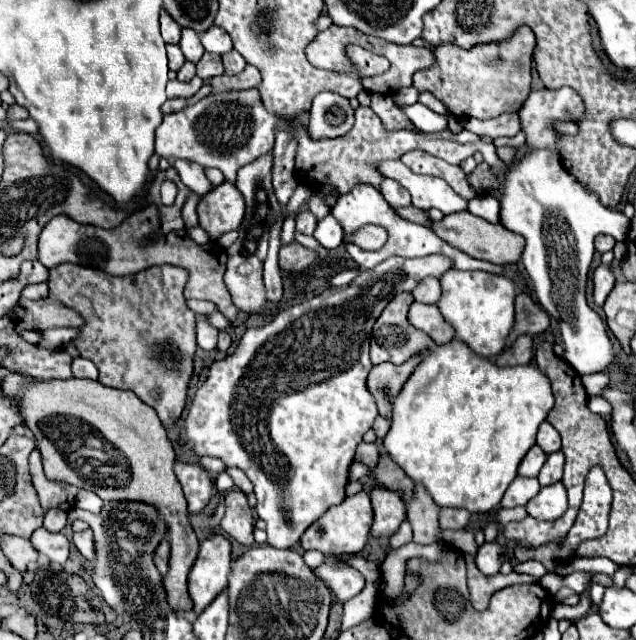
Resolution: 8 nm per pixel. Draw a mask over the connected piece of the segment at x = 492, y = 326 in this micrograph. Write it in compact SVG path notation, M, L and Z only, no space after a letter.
M450 269L440 277L440 283L442 299L438 301L438 309L444 319L456 327L456 339L464 341L474 353L482 357L498 355L504 349L510 327L514 325L514 281L484 271Z

